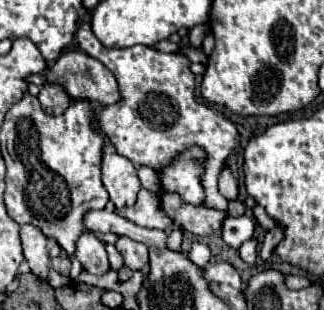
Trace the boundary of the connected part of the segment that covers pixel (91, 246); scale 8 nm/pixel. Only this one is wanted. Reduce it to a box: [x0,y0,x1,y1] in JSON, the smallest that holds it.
[75,233,109,275]

